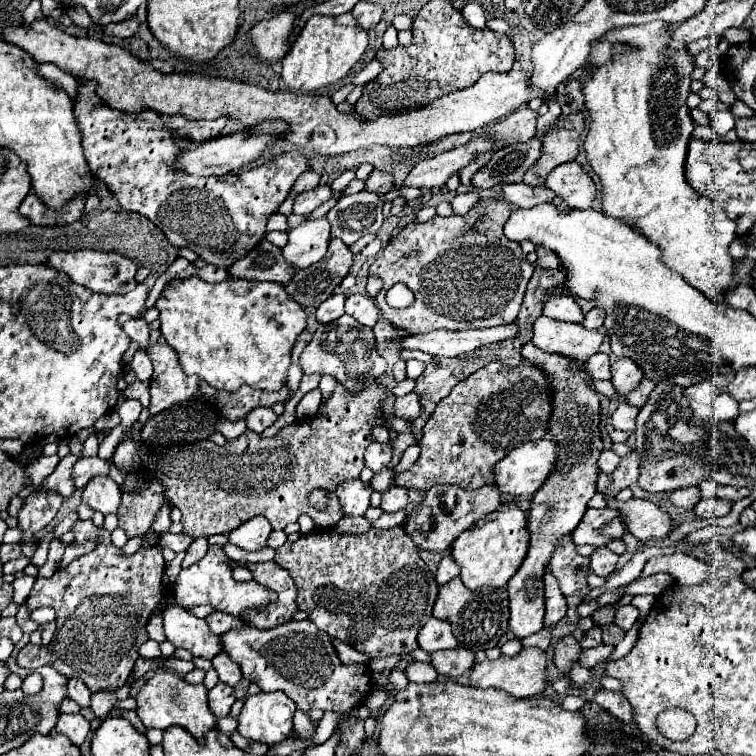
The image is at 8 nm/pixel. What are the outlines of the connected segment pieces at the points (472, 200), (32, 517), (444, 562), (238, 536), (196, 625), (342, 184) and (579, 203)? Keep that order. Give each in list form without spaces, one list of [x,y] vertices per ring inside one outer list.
[[[464,192],[464,194],[456,194],[454,200],[452,200],[452,208],[454,208],[454,214],[460,214],[464,216],[474,204],[478,202],[478,194],[476,192]]]
[[[52,492],[30,494],[26,498],[26,504],[18,514],[18,528],[22,530],[24,544],[36,542],[34,534],[40,532],[48,524],[48,520],[54,518],[54,512],[58,512],[60,504],[62,504],[62,496],[52,494]]]
[[[444,556],[440,560],[440,566],[438,566],[438,572],[436,572],[436,582],[440,586],[448,584],[452,578],[456,578],[460,574],[460,566],[454,562],[452,556]]]
[[[258,516],[252,518],[250,522],[238,526],[238,530],[230,532],[228,538],[232,544],[244,548],[244,550],[262,550],[266,546],[266,540],[272,532],[270,522],[266,522],[266,518]]]
[[[174,606],[162,612],[166,640],[170,640],[176,648],[186,648],[192,656],[212,660],[222,648],[216,634],[210,632],[204,620],[192,616],[188,610]]]
[[[346,170],[344,174],[340,174],[340,176],[330,184],[332,192],[334,192],[334,194],[340,194],[354,178],[356,178],[356,172],[354,172],[354,170]]]
[[[566,162],[564,166],[554,168],[546,178],[546,188],[554,190],[568,208],[592,208],[598,192],[594,180],[578,162]]]

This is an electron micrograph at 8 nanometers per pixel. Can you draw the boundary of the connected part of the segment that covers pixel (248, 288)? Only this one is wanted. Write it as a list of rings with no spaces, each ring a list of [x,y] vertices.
[[[198,276],[186,280],[174,280],[174,286],[166,286],[156,302],[160,310],[160,332],[166,342],[178,352],[182,370],[186,374],[198,374],[216,390],[236,392],[242,386],[256,390],[278,392],[286,384],[290,370],[290,354],[298,336],[306,328],[306,312],[298,302],[276,282],[256,280],[224,280],[220,284],[204,282]]]

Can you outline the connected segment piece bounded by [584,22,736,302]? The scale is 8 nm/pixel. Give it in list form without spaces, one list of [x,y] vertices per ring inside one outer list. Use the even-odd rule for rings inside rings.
[[[650,22],[650,24],[642,24],[642,26],[628,26],[628,28],[614,28],[610,32],[606,32],[598,42],[594,42],[592,46],[592,52],[590,52],[590,62],[596,66],[594,74],[590,80],[584,82],[584,98],[586,98],[586,104],[588,104],[588,112],[590,112],[590,124],[588,124],[588,134],[586,134],[586,140],[584,140],[584,148],[586,148],[586,154],[588,154],[588,160],[592,164],[592,170],[598,174],[600,182],[602,182],[602,210],[606,214],[612,214],[614,218],[624,218],[632,224],[638,224],[638,230],[642,234],[646,234],[652,242],[660,244],[662,248],[662,260],[678,274],[684,276],[684,280],[694,286],[696,290],[700,290],[702,294],[706,294],[710,300],[714,302],[724,302],[724,296],[728,290],[734,288],[734,282],[736,282],[736,276],[734,276],[734,260],[730,258],[728,254],[728,246],[732,244],[732,240],[736,238],[736,222],[730,220],[726,216],[726,212],[718,206],[714,206],[706,196],[700,196],[684,178],[684,158],[686,158],[686,146],[688,146],[688,140],[690,140],[690,132],[694,130],[694,122],[690,118],[690,110],[686,106],[686,98],[690,94],[690,72],[694,70],[694,60],[692,56],[688,54],[670,54],[670,58],[666,58],[666,54],[662,54],[662,46],[666,46],[666,42],[670,42],[670,34],[666,34],[666,22]],[[618,42],[624,42],[628,44],[632,50],[630,54],[624,54],[622,58],[616,58],[612,60],[612,44],[618,44]]]

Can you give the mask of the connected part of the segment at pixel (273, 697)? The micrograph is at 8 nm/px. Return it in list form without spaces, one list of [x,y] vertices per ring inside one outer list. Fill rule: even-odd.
[[[260,692],[248,696],[238,716],[238,732],[250,740],[274,746],[292,732],[296,706],[284,692]]]

